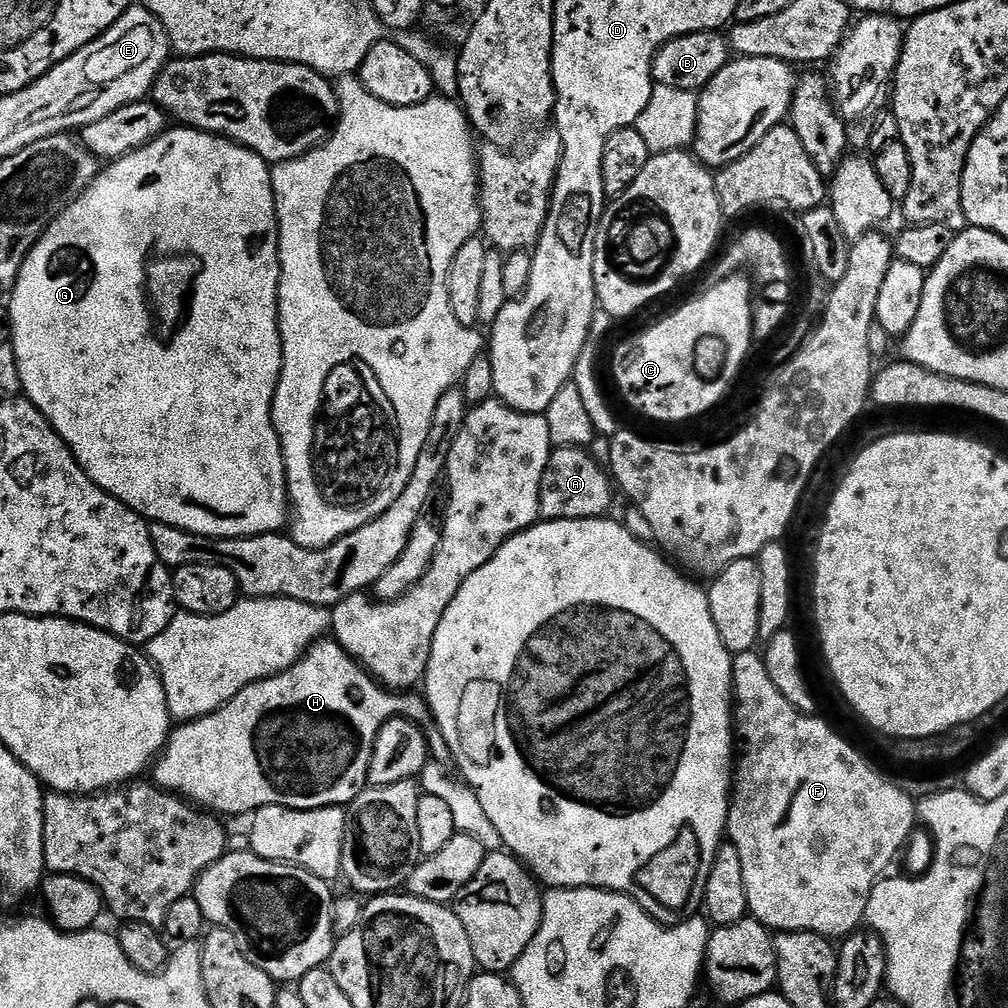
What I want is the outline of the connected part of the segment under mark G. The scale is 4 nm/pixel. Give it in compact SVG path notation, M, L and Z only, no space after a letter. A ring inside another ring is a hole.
M187 126L169 127L161 136L154 138L146 146L126 154L121 160L111 161L101 167L100 172L90 182L90 186L80 197L69 204L53 219L44 230L43 236L28 251L28 257L20 267L16 285L10 290L12 301L6 304L8 323L10 325L10 343L14 350L14 358L18 364L20 387L23 395L52 424L52 428L66 442L66 446L74 454L74 458L82 466L82 470L103 492L109 492L118 498L130 510L143 516L149 522L159 522L178 526L195 536L218 536L221 540L235 536L261 536L267 532L280 532L289 523L290 505L288 487L286 486L286 470L282 462L282 446L278 442L278 434L272 421L272 403L278 386L278 378L282 370L282 338L280 337L280 311L278 310L278 290L280 289L280 235L276 221L276 199L272 189L272 169L268 161L263 160L248 148L227 140L225 136L216 136L213 132L199 132L197 128Z

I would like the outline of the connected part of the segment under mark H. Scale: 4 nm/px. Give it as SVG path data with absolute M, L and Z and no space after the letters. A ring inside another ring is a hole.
M321 638L305 652L304 657L294 666L290 666L277 676L268 676L265 680L254 682L246 686L229 704L222 705L217 712L210 713L197 720L190 720L173 727L168 733L168 740L164 743L163 751L154 761L156 777L154 783L157 788L163 788L165 792L174 792L177 796L183 796L185 800L207 810L213 814L228 816L240 816L243 812L255 813L258 808L266 806L282 806L283 808L297 808L298 810L314 810L315 808L338 808L352 803L352 799L368 784L368 766L372 757L374 742L378 736L378 730L387 720L393 718L411 718L421 726L433 723L432 713L428 710L425 697L417 694L401 694L396 690L389 690L383 684L372 679L364 666L346 655L344 647L337 644L335 639Z

